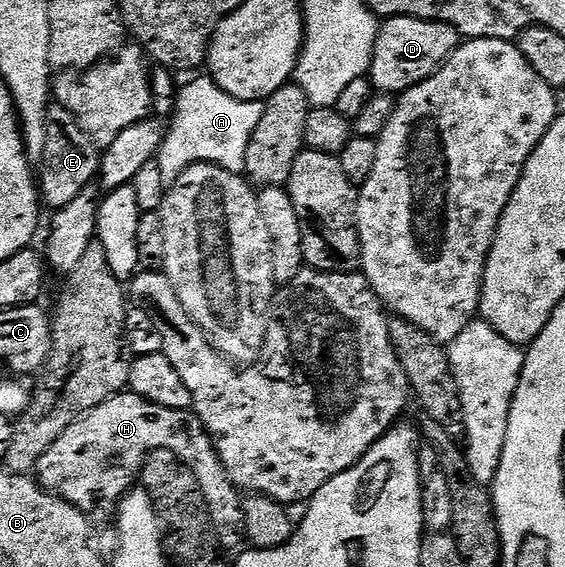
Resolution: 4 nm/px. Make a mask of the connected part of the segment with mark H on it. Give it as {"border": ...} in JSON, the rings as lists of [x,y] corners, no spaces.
{"border":[[[131,390],[107,398],[99,406],[92,408],[86,416],[80,416],[75,423],[67,426],[67,430],[63,430],[59,438],[55,438],[47,454],[39,458],[35,469],[35,479],[45,491],[60,496],[83,513],[92,513],[92,508],[97,508],[101,504],[102,518],[112,521],[121,497],[138,483],[145,459],[155,450],[171,450],[193,471],[205,495],[205,502],[209,506],[209,513],[217,531],[218,544],[225,550],[237,547],[240,549],[242,547],[240,544],[244,545],[247,540],[245,515],[241,505],[242,493],[233,485],[219,454],[213,449],[213,440],[209,437],[209,431],[206,430],[197,413],[190,409],[175,410],[167,406],[159,406]]]}

